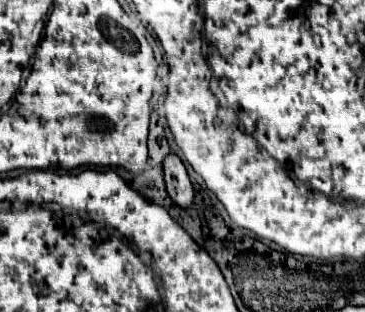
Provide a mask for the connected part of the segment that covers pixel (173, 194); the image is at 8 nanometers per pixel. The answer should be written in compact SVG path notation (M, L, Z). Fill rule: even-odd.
M171 153L165 157L163 175L165 175L165 185L167 185L169 197L177 205L189 207L193 203L193 185L189 181L189 175L187 175L183 161L177 155Z

